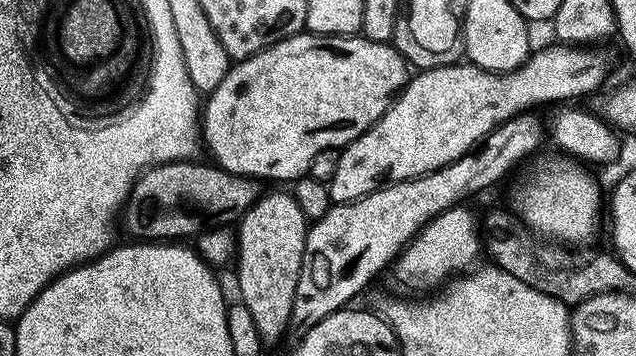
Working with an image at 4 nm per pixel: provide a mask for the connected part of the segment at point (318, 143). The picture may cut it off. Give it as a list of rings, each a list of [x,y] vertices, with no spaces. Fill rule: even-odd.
[[[302,31],[291,37],[281,38],[275,45],[270,45],[255,53],[252,57],[236,60],[230,71],[221,79],[221,83],[206,98],[201,109],[201,141],[211,152],[210,160],[226,173],[236,173],[242,177],[254,177],[269,181],[288,181],[294,183],[301,177],[306,177],[310,171],[310,163],[316,154],[326,148],[342,150],[350,141],[356,141],[369,127],[373,127],[385,115],[392,101],[403,91],[403,86],[409,80],[409,63],[396,51],[394,44],[369,41],[362,35],[344,35],[342,37],[325,37],[322,33]]]

